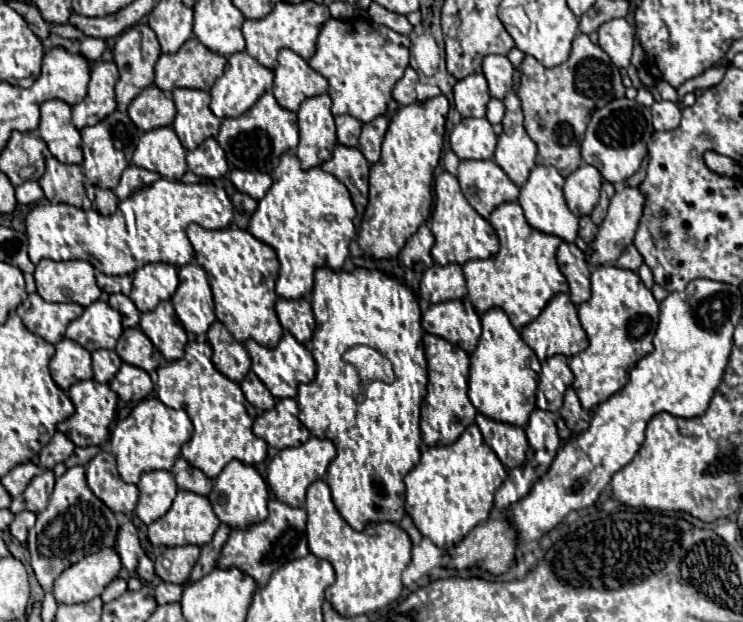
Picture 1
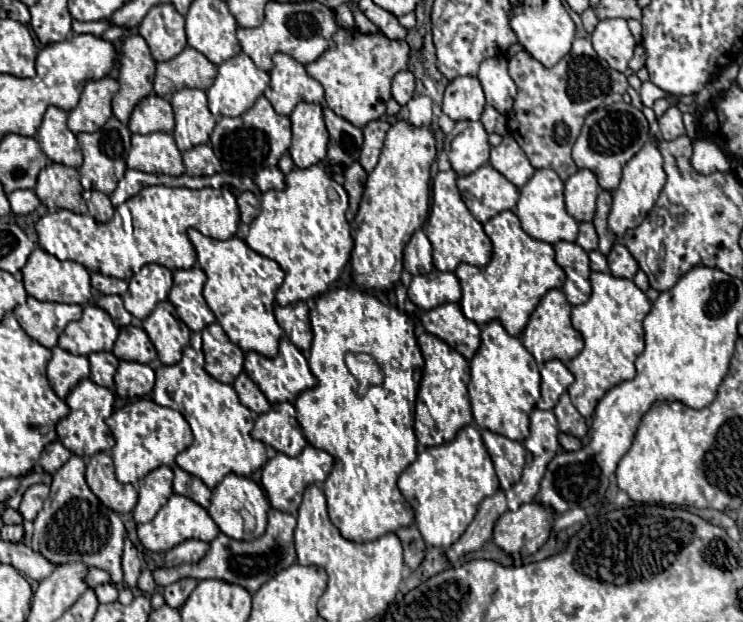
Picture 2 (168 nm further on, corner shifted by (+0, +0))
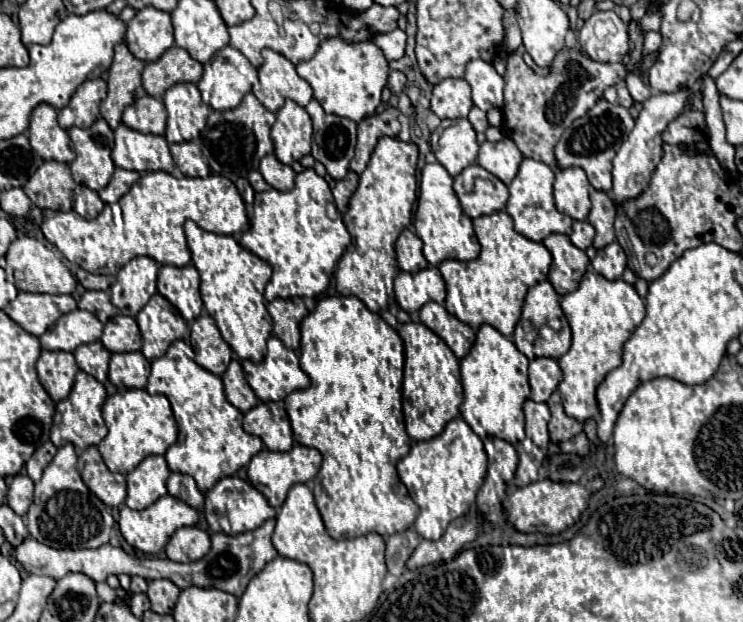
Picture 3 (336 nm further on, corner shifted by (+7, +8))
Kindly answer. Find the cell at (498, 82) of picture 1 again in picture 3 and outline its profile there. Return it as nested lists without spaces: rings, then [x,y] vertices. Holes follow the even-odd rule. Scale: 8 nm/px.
[[[471,60],[467,64],[465,80],[471,84],[473,90],[473,104],[481,110],[501,108],[503,102],[503,78],[497,70],[485,60]]]

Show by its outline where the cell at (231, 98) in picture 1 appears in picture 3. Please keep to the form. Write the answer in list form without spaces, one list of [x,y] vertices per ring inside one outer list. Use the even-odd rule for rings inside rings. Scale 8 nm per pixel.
[[[225,46],[205,64],[205,74],[197,86],[207,106],[211,106],[213,110],[229,110],[241,104],[243,96],[251,92],[255,82],[257,82],[257,68],[239,50]]]

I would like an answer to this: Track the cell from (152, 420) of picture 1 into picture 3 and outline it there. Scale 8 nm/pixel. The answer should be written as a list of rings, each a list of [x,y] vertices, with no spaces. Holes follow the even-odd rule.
[[[147,390],[117,392],[103,404],[103,420],[109,432],[97,448],[111,472],[127,474],[147,456],[165,454],[167,448],[177,442],[177,422],[167,396],[163,394],[151,396]]]

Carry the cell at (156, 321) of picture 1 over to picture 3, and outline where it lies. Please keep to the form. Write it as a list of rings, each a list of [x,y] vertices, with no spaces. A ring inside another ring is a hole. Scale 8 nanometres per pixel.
[[[153,294],[153,298],[145,304],[145,308],[137,314],[135,320],[143,336],[141,352],[149,360],[161,358],[171,346],[171,342],[183,340],[189,332],[185,320],[161,294]]]

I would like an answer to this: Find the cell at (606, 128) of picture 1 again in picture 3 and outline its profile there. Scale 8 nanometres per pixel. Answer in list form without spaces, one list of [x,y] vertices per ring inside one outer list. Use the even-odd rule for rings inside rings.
[[[599,98],[597,104],[583,118],[575,120],[565,130],[559,144],[555,146],[555,158],[561,168],[569,168],[569,166],[583,168],[593,188],[609,192],[611,190],[611,160],[615,156],[615,150],[619,148],[621,138],[627,138],[633,126],[635,126],[635,120],[627,108],[623,108],[621,104],[611,104],[605,98]]]

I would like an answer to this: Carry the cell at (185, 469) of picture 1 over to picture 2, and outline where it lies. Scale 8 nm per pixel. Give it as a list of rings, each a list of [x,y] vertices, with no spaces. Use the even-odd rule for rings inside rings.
[[[178,466],[174,468],[174,492],[194,500],[196,504],[200,504],[204,508],[210,506],[210,488],[200,478],[180,470]]]

